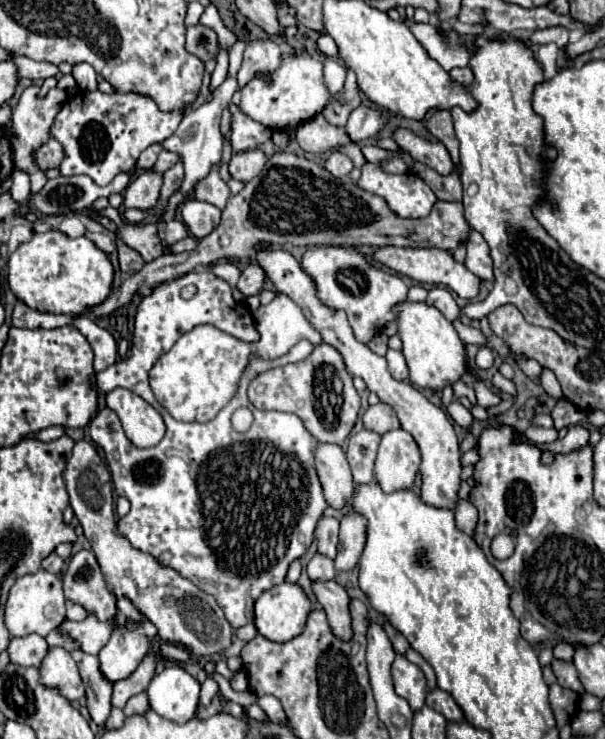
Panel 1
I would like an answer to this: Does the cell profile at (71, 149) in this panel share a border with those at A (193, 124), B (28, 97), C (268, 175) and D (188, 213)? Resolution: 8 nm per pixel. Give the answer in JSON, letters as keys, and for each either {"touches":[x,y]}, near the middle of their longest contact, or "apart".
{"A":{"touches":[176,128]},"B":{"touches":[57,113]},"C":"apart","D":"apart"}

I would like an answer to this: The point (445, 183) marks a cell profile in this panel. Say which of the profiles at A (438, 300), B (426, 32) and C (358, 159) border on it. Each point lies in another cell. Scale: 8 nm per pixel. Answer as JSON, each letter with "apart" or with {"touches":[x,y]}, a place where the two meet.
{"A":"apart","B":"apart","C":"apart"}

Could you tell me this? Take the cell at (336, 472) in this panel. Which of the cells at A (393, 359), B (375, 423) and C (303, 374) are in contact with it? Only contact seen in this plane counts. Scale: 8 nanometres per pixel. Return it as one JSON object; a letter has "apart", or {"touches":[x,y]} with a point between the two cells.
{"A":"apart","B":"apart","C":{"touches":[332,443]}}

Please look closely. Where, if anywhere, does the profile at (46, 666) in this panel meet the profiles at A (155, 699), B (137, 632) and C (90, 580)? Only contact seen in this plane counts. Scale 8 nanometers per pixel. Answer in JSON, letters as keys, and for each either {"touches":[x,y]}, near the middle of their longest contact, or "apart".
{"A":"apart","B":"apart","C":"apart"}

